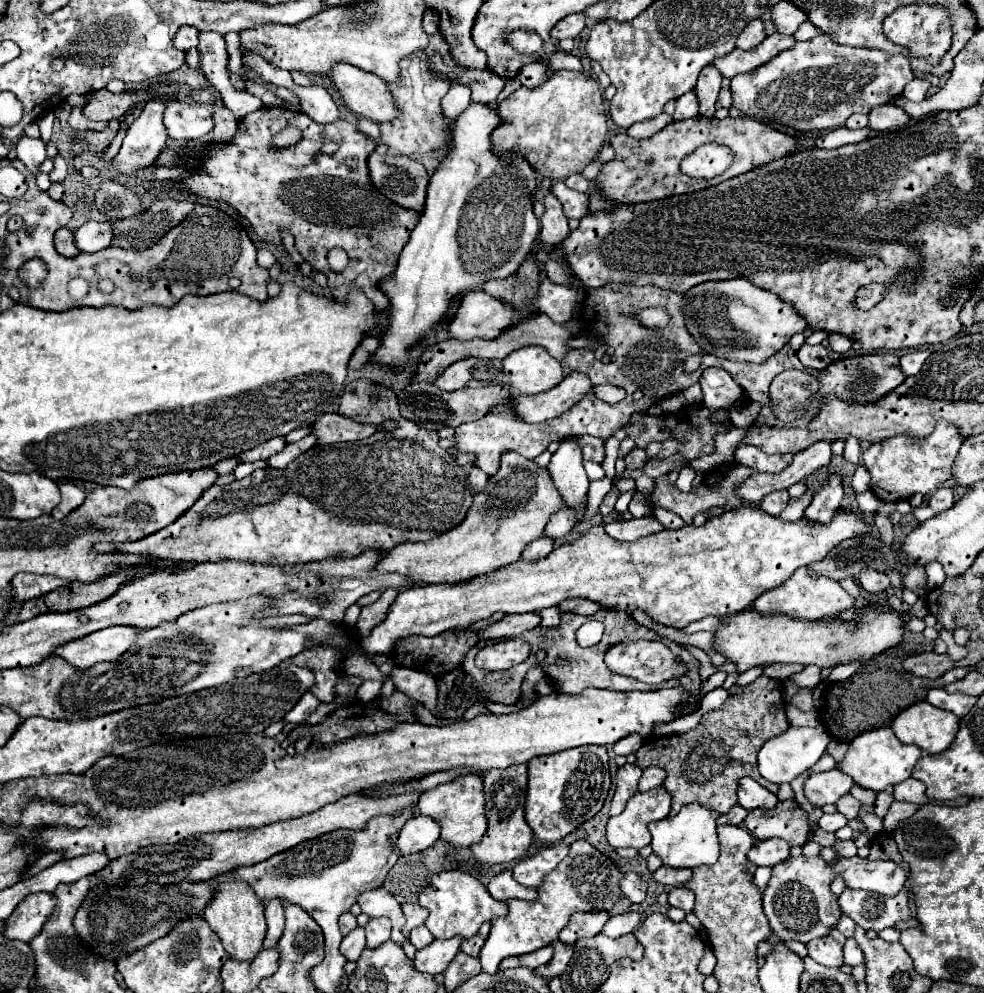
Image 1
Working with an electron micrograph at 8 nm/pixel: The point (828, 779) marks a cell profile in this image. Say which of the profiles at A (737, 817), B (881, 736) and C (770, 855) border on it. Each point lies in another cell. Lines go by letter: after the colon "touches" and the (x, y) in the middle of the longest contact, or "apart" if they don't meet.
A: apart
B: touches (846, 774)
C: apart

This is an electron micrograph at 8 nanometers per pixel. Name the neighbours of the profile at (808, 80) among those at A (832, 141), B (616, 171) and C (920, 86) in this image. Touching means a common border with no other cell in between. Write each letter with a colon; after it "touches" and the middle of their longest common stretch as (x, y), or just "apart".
A: touches (837, 127)
B: touches (757, 120)
C: touches (905, 86)

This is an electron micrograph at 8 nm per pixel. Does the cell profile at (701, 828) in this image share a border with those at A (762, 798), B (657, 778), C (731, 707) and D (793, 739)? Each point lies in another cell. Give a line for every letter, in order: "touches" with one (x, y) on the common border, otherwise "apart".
A: apart
B: apart
C: touches (700, 803)
D: apart

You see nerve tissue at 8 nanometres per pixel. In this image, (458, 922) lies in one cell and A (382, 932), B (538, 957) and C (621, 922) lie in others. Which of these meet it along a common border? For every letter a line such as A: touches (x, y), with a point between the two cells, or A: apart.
A: apart
B: apart
C: apart

